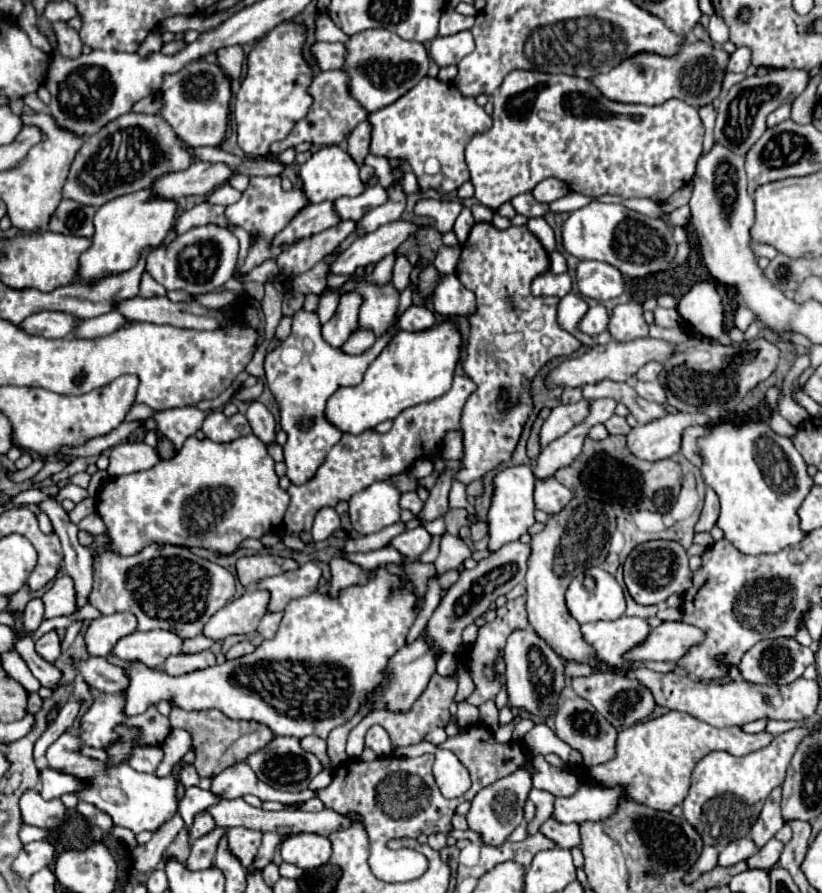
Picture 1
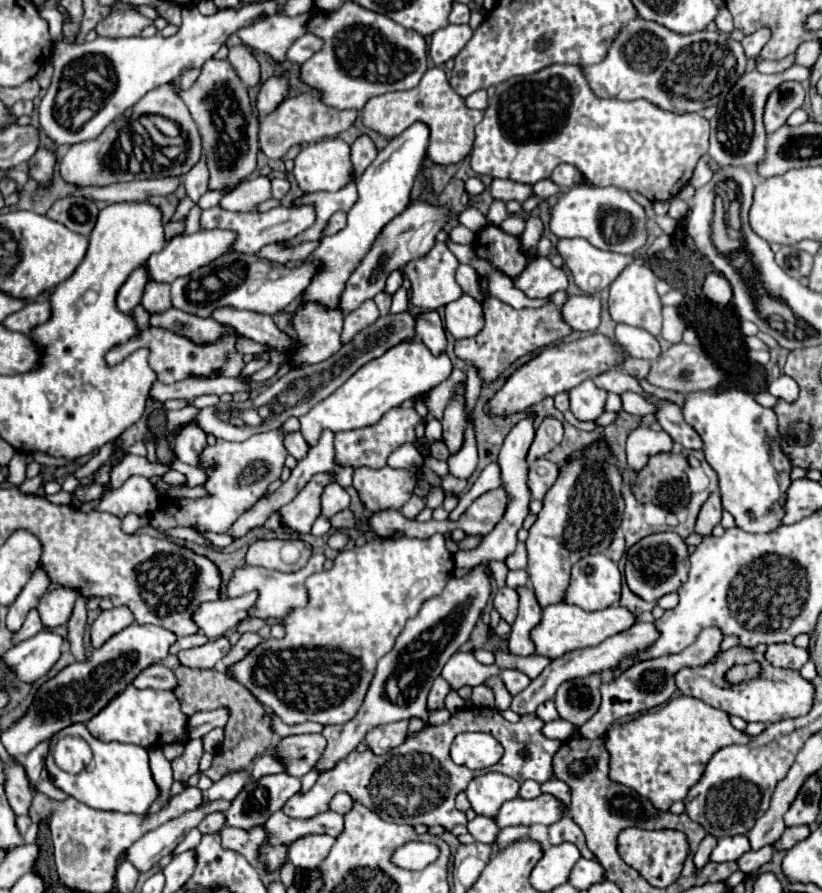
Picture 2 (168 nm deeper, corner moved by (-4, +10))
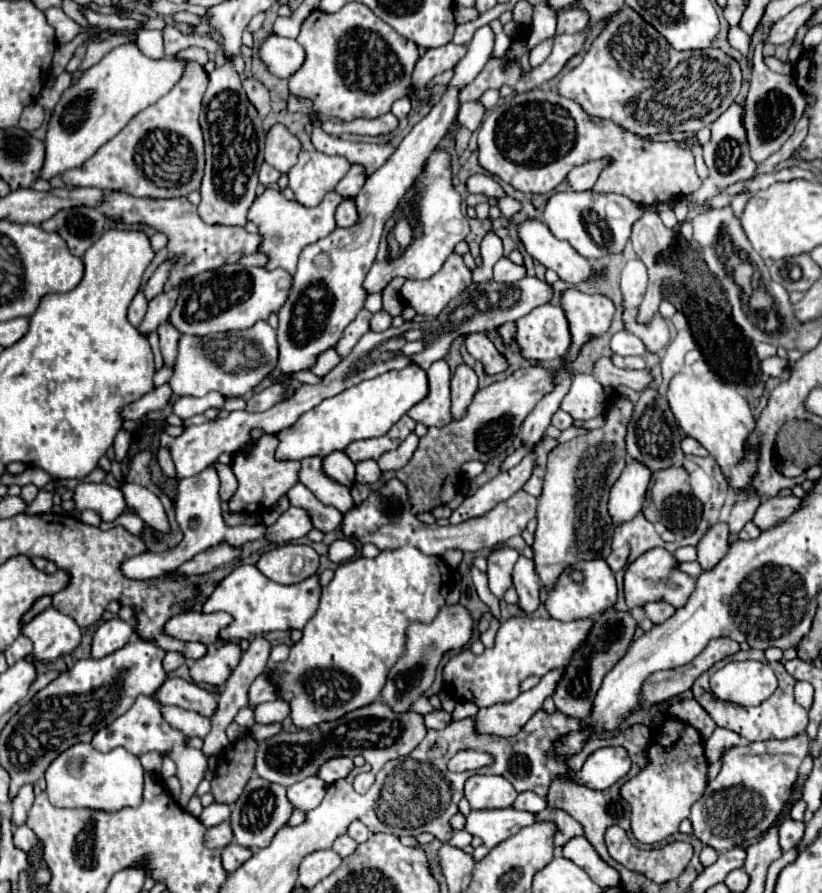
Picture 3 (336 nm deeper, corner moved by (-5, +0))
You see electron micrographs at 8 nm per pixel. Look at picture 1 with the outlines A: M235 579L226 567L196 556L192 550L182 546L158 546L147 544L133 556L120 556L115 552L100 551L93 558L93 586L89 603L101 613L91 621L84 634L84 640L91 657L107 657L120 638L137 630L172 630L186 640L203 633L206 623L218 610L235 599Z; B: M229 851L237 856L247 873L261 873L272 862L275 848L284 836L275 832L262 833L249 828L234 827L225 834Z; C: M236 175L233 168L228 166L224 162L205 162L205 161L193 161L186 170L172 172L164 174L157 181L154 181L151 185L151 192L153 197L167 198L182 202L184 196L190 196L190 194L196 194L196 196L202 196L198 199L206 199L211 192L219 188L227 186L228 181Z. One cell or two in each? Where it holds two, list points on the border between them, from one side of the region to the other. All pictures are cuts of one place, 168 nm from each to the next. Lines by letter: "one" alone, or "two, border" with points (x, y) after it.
A: two, border (101, 615), (127, 610), (137, 620), (137, 629)
B: two, border (263, 833), (261, 843), (246, 868)
C: one

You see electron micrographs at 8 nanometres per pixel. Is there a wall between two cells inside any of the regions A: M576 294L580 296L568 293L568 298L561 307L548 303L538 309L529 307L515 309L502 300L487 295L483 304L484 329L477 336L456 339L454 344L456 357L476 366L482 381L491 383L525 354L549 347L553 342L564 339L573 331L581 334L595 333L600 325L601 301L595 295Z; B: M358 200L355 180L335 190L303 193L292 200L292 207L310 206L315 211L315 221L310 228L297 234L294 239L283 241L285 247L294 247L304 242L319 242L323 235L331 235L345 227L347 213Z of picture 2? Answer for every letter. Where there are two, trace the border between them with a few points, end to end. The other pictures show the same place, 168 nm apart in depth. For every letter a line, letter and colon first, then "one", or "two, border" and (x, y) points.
A: two, border (559, 307), (558, 311), (561, 319), (572, 331)
B: two, border (346, 213), (340, 210), (336, 211), (327, 221), (322, 231), (323, 234)

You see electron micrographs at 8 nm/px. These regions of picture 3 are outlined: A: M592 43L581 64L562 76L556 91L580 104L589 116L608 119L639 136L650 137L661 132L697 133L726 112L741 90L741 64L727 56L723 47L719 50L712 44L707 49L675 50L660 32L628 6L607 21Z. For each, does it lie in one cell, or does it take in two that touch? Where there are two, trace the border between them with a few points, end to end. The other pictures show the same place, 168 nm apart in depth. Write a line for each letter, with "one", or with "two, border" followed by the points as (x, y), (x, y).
A: one

